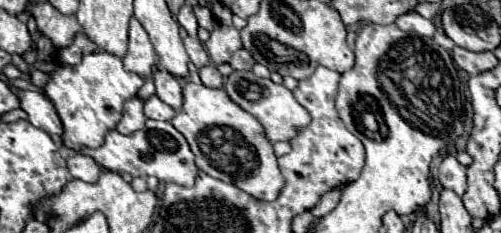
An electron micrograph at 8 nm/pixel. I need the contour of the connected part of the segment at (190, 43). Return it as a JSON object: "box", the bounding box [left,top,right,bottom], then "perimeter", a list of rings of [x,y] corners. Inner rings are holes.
{"box":[184,36,210,68],"perimeter":[[[186,36],[184,46],[186,46],[186,52],[188,52],[188,56],[190,56],[190,60],[192,60],[192,64],[196,68],[202,68],[202,66],[206,66],[210,62],[210,58],[208,58],[208,54],[206,54],[206,50],[204,50],[200,40]]]}

